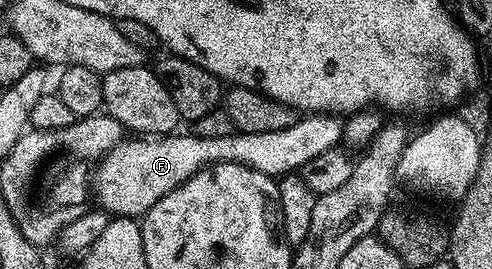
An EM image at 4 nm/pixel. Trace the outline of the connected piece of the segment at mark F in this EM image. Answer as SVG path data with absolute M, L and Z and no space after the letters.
M306 114L292 126L288 126L288 130L272 130L272 134L248 134L235 130L224 138L200 138L193 134L187 136L167 134L161 138L130 138L134 140L126 138L97 161L92 172L92 196L98 199L97 207L107 214L141 218L146 215L148 209L156 206L156 202L160 202L160 198L164 198L164 194L176 190L176 186L192 178L192 174L196 174L201 168L209 168L212 164L239 164L252 170L260 170L266 176L275 178L297 173L304 166L304 162L312 162L316 154L324 154L324 150L339 147L342 126L343 121L337 115Z

